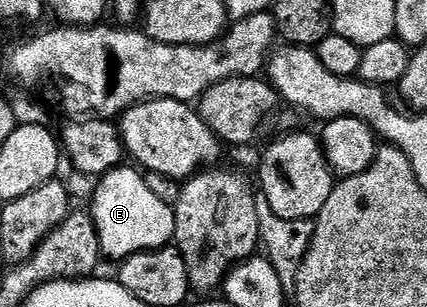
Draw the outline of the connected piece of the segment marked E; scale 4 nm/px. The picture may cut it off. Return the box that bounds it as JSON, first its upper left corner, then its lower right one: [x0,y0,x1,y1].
[89,166,175,262]

